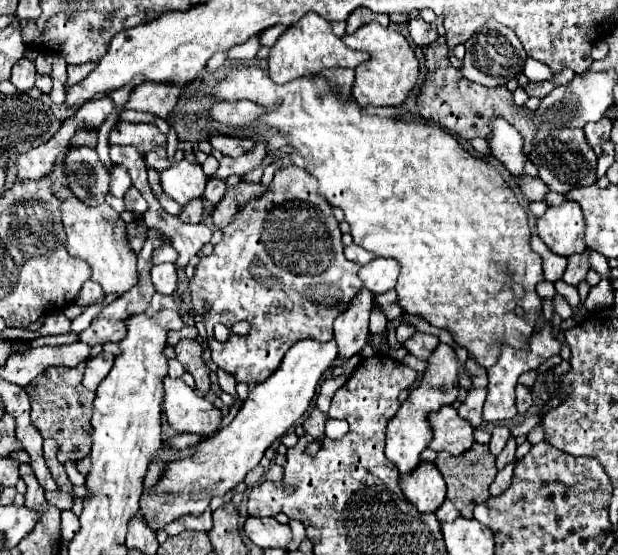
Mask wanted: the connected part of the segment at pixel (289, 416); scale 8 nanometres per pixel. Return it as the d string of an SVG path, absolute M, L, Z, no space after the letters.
M336 340L296 342L286 352L280 368L266 382L256 384L256 388L250 390L248 400L242 404L230 426L202 440L194 448L196 454L192 458L170 462L158 484L150 490L144 490L140 498L140 516L144 516L148 526L152 526L152 530L160 530L184 514L200 514L208 508L214 496L224 496L236 488L238 482L242 482L244 476L258 466L266 448L272 446L276 438L286 434L288 428L304 416L316 392L318 380L332 366L336 354Z

